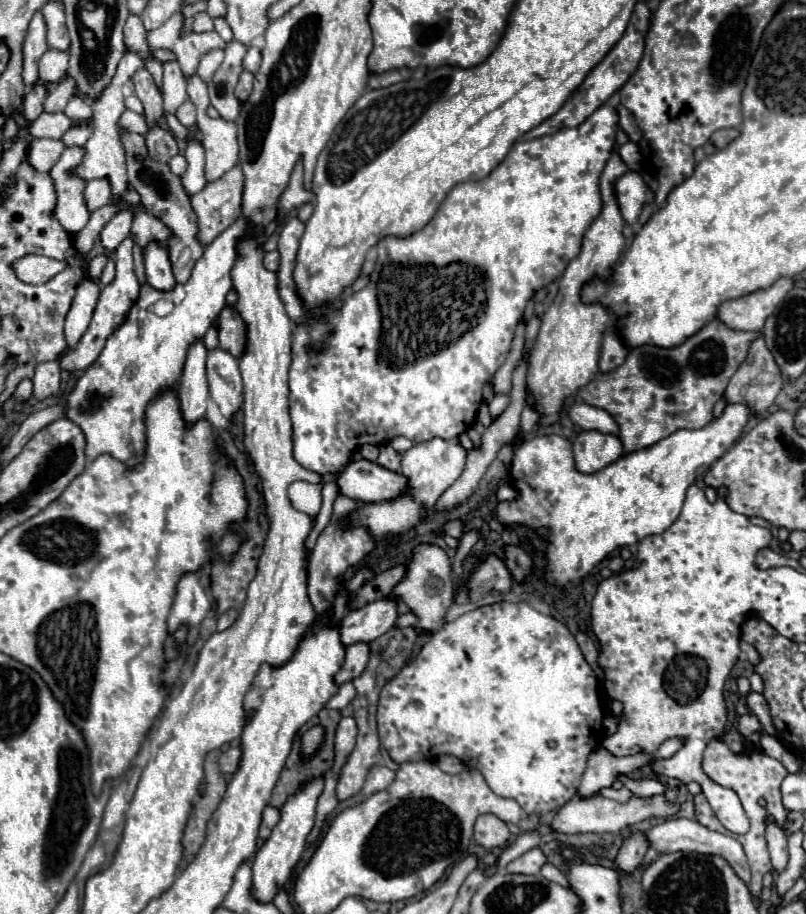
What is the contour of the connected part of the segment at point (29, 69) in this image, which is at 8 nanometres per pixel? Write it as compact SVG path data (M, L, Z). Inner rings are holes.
M36 12L24 38L22 54L24 54L24 70L22 78L26 86L34 86L38 82L38 60L48 50L46 46L46 22L42 12Z

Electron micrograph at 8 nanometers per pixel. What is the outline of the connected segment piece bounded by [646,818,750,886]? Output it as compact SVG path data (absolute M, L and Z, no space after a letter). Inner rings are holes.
M674 818L674 820L664 820L660 824L656 824L654 828L650 828L646 832L652 848L656 848L658 852L700 852L700 854L718 854L722 856L736 872L736 876L740 876L740 880L744 880L744 884L750 884L750 868L746 862L746 854L744 848L740 846L738 840L720 834L720 832L712 832L706 826L698 824L696 820L684 820L684 818Z

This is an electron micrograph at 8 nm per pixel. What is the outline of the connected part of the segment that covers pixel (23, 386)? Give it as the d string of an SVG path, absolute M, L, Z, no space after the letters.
M24 378L24 380L18 384L18 388L16 388L14 396L16 396L20 402L28 400L28 398L32 396L32 380L30 380L30 378Z

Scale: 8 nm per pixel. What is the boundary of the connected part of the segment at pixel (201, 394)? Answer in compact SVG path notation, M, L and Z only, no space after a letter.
M196 342L188 350L188 358L182 370L178 400L186 424L196 424L198 420L206 418L206 400L208 400L208 380L204 372L206 352L208 352L206 346L202 342Z

